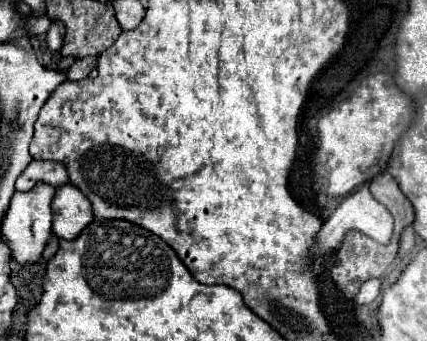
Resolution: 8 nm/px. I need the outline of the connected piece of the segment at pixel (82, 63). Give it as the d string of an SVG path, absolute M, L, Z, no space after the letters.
M97 57L77 59L77 61L69 67L69 71L67 71L67 79L69 79L69 81L85 79L85 77L91 73L91 69L95 69L95 65L97 65Z

